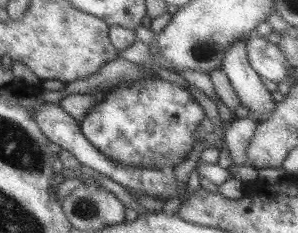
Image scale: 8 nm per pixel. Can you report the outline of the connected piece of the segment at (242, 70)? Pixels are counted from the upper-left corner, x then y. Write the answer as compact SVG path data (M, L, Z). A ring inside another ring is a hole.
M247 37L237 38L225 50L219 69L225 72L225 76L237 94L238 102L247 106L248 115L251 115L255 121L261 121L271 116L274 101L263 85L262 79L249 65L245 51Z

